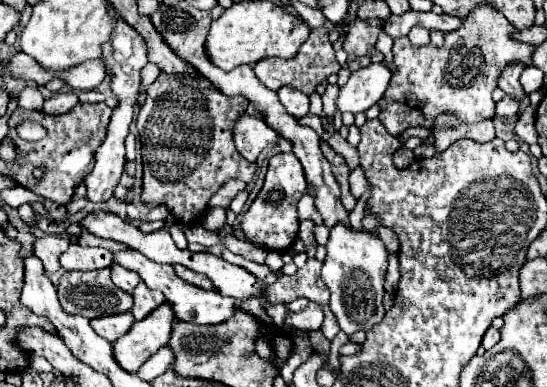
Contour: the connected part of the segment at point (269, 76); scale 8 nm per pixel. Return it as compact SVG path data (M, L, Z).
M316 28L312 30L312 34L308 36L308 40L300 46L298 54L294 58L282 60L282 58L264 58L260 62L254 64L254 72L258 76L258 80L272 90L280 90L284 86L292 86L304 94L314 94L316 86L326 82L332 74L338 74L340 64L334 58L334 48L332 42L328 40L328 30L326 28Z

